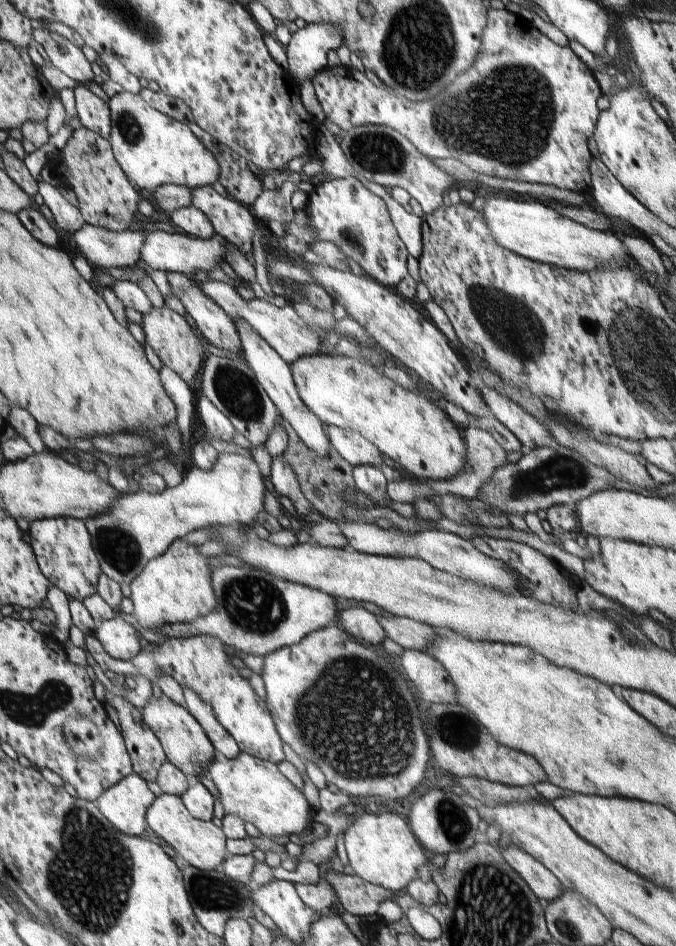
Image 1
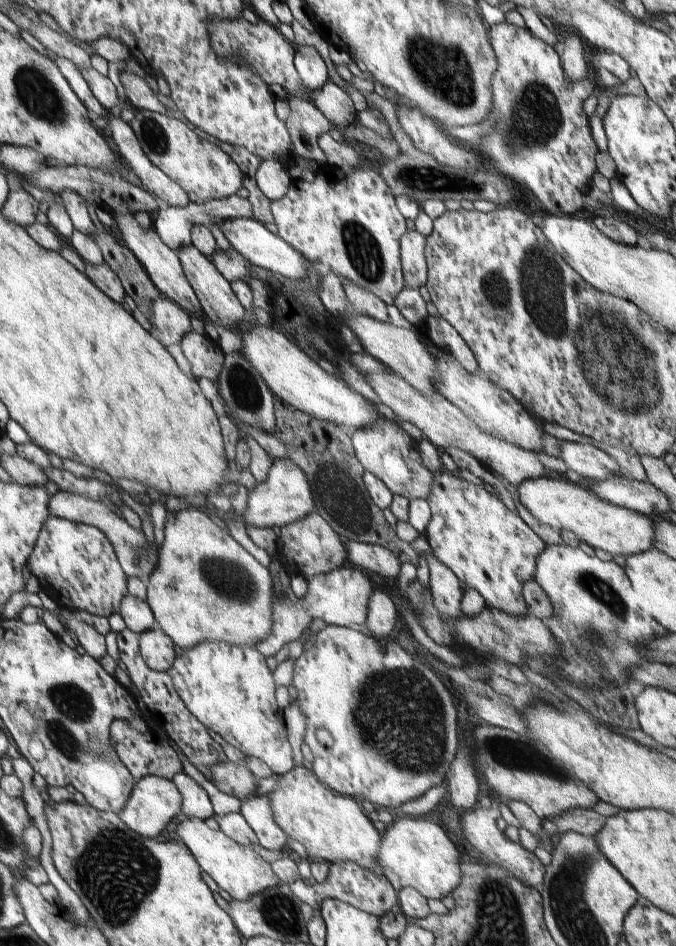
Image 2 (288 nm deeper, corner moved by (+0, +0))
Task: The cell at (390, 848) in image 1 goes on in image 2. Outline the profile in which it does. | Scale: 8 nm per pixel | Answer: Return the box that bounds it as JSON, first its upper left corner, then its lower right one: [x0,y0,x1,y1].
[377,816,461,900]

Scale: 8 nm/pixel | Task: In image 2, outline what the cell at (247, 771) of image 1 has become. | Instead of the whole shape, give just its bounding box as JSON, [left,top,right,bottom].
[267,768,381,874]

